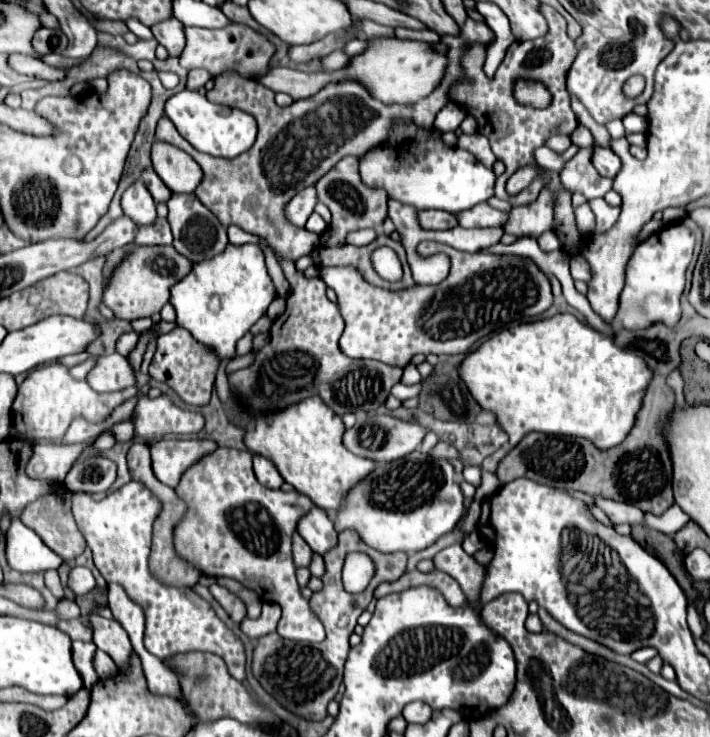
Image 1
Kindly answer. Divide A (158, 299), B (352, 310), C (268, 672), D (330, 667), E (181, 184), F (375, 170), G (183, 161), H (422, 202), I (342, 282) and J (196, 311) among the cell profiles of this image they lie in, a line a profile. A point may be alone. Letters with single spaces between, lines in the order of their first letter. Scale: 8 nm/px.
A
B I
C D
E G
F H
J

